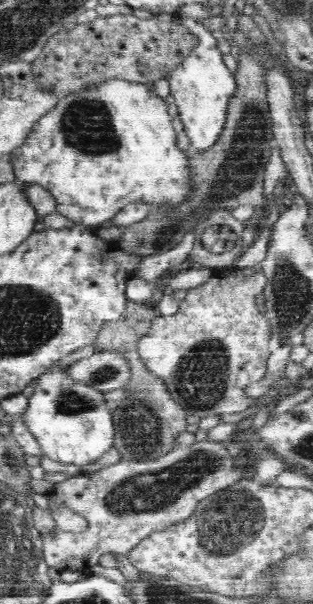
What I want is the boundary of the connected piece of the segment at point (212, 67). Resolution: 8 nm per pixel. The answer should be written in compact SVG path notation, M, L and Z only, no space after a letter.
M178 18L181 24L186 26L186 29L190 30L190 33L194 33L196 40L195 48L192 53L180 65L173 69L167 80L170 82L171 96L175 99L174 112L179 114L179 117L184 126L184 133L190 139L190 149L186 152L188 157L194 153L194 151L203 151L208 149L210 145L214 145L222 133L224 123L226 121L226 113L229 106L229 100L237 92L238 83L234 80L233 74L228 71L228 68L224 67L222 63L222 53L218 51L218 45L216 45L216 38L211 31L209 31L204 25L197 23L198 19Z

